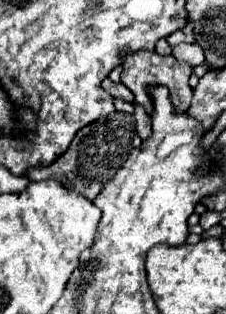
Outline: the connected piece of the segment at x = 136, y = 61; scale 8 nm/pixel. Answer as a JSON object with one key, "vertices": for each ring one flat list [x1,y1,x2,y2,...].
{"vertices":[[138,51,138,53,126,55,122,67,124,67,122,83,134,93,134,103,144,107,148,117,152,115,152,109,154,109,152,97,148,93,148,87,158,87,158,85,168,87,170,101,172,101,176,111,186,111,190,107,190,99,192,99,192,87,188,85,188,77,192,75,192,67,190,65,176,61,172,55,164,57,164,55,158,55,158,53,152,53,152,51]]}

